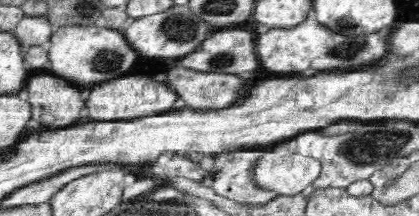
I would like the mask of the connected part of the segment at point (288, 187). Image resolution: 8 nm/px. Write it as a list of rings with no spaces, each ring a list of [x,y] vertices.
[[[282,141],[273,150],[264,151],[264,156],[255,166],[255,179],[260,186],[274,190],[277,195],[294,196],[311,186],[320,176],[320,172],[322,163],[318,159],[300,153],[290,154],[287,141]]]

